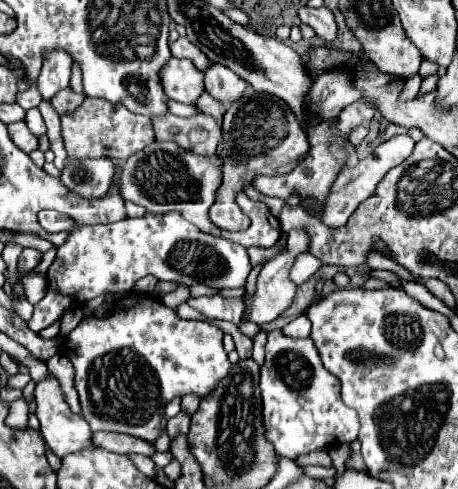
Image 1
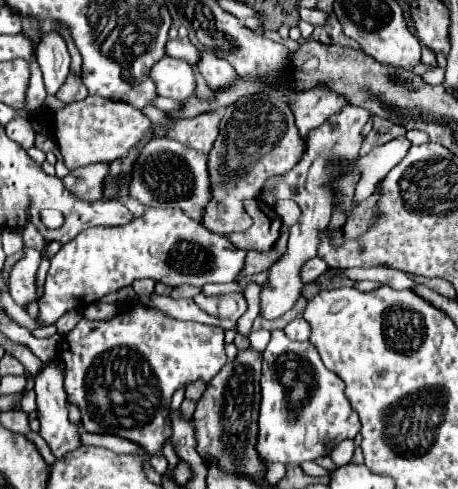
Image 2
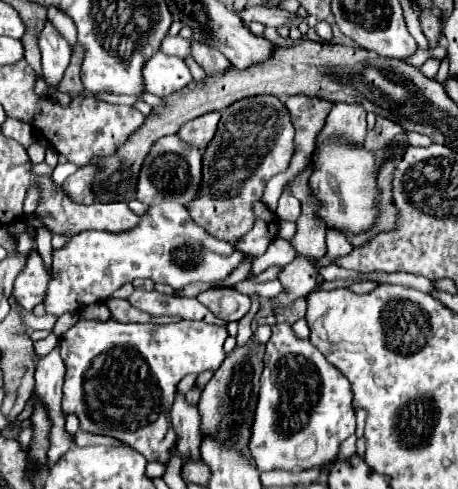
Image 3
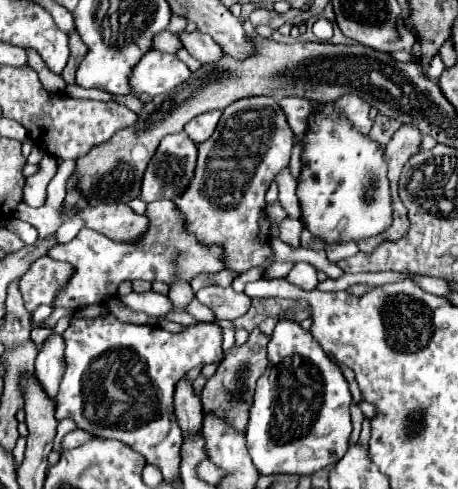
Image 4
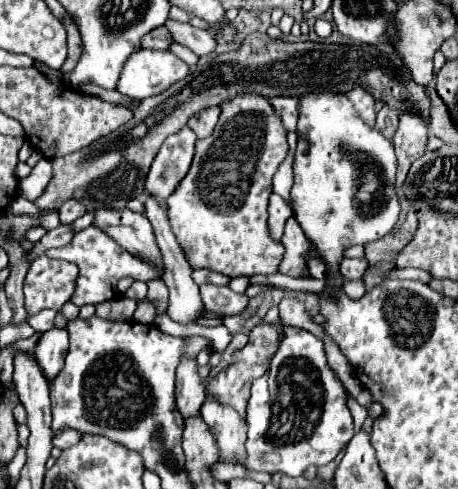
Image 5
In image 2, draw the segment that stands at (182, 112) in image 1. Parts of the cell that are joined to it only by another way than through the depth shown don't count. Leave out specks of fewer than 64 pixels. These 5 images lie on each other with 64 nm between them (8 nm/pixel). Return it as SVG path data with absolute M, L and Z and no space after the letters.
M157 96L153 105L158 109L167 112L172 110L179 110L182 107L182 102Z

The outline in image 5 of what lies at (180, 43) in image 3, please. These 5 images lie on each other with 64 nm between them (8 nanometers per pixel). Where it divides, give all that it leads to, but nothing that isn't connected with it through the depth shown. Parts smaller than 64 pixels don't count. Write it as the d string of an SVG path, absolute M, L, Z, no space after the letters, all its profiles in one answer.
M166 26L152 30L148 36L144 36L142 40L142 48L150 48L150 50L170 50L172 46L172 34L168 32Z

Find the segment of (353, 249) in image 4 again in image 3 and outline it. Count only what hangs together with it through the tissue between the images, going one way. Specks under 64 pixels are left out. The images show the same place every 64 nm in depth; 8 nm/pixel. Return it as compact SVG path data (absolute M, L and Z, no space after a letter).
M327 229L326 243L328 243L328 251L326 252L326 256L322 256L320 260L314 262L316 270L320 270L322 266L330 264L334 258L344 256L344 254L348 254L352 250L352 244L346 240L346 236L342 232L336 232L333 229Z

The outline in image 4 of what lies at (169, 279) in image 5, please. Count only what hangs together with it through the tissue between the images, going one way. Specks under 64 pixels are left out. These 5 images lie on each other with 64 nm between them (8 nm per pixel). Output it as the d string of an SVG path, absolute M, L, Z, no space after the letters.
M178 282L178 284L172 284L172 286L170 286L168 298L174 302L174 310L176 310L176 312L184 312L186 304L194 298L194 292L190 290L190 284Z

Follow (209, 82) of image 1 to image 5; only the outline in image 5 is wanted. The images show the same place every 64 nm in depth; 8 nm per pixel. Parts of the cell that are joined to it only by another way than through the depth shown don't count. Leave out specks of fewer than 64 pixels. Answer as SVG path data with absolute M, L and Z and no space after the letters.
M172 20L166 22L166 28L170 30L170 34L174 36L174 40L178 44L188 46L196 56L208 56L216 50L216 38L208 30L194 28L188 22L180 24L180 22L172 22Z

